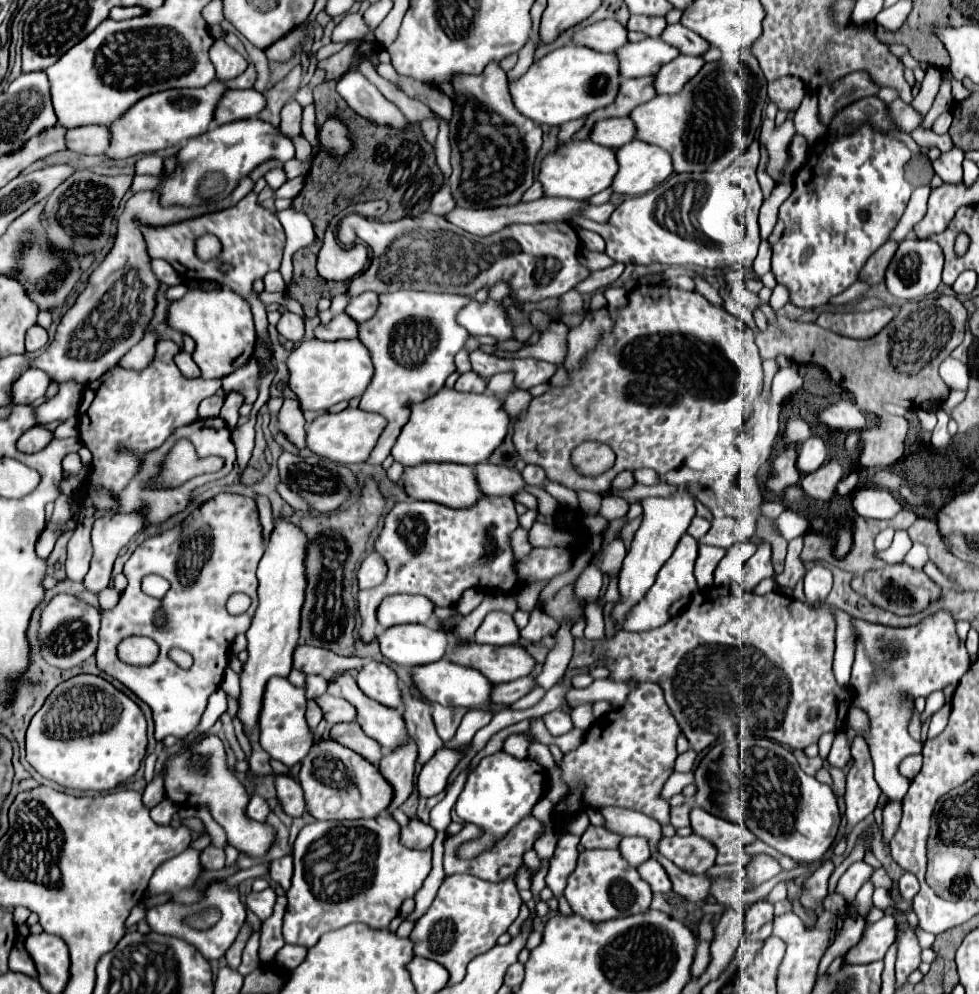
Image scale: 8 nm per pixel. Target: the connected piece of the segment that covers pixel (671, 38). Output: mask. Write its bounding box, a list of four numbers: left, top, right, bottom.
[661,22,709,56]

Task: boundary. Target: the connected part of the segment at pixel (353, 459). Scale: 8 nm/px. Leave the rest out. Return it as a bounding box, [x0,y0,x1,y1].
[307,408,387,464]

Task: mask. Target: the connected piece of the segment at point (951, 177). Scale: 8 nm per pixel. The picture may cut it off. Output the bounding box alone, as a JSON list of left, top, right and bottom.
[933,148,963,184]

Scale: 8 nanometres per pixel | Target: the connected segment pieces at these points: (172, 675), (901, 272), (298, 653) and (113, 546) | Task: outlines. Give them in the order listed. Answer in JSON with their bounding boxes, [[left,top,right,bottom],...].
[[95,492,265,740],[885,238,943,300],[293,646,361,678],[83,510,145,594]]

